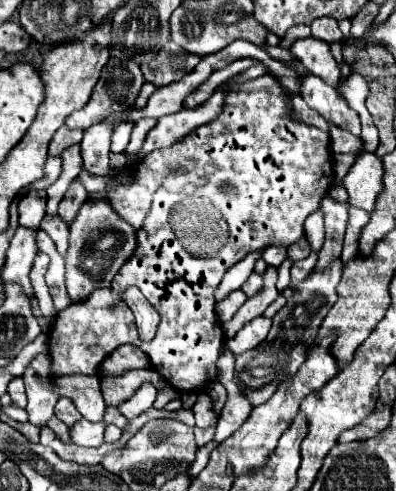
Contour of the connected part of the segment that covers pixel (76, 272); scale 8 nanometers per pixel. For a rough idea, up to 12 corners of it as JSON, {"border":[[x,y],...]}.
{"border":[[90,197],[70,223],[66,291],[110,287],[136,229]]}

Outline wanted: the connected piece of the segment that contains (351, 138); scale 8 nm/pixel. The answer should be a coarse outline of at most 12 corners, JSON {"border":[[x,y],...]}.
{"border":[[330,125],[332,153],[364,151],[360,137]]}

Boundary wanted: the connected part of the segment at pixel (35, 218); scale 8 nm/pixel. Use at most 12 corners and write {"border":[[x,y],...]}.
{"border":[[28,191],[20,203],[20,225],[40,227],[46,193]]}

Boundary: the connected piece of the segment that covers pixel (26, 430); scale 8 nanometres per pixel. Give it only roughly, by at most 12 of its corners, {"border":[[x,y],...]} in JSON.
{"border":[[8,421],[28,441],[38,443],[40,427],[32,423]]}

